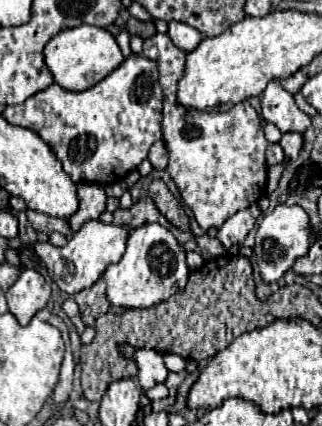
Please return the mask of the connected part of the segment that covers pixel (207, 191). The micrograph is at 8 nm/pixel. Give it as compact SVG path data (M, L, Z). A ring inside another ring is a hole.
M156 33L144 41L144 57L154 59L164 89L162 133L168 149L168 173L176 183L182 201L192 209L202 229L220 229L226 219L256 203L266 189L266 147L260 117L248 101L234 105L226 113L206 113L184 109L176 103L176 83L182 77L186 53L178 49L168 35Z

